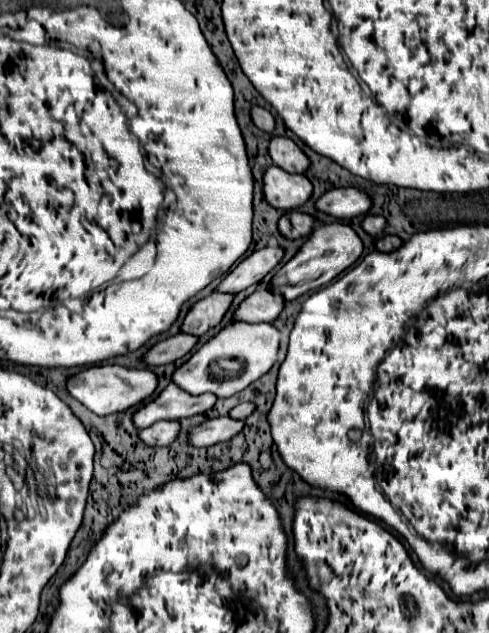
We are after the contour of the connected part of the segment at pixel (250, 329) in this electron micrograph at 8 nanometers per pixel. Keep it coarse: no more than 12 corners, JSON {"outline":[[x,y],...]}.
{"outline":[[231,322],[173,382],[229,398],[277,360],[273,324]]}

